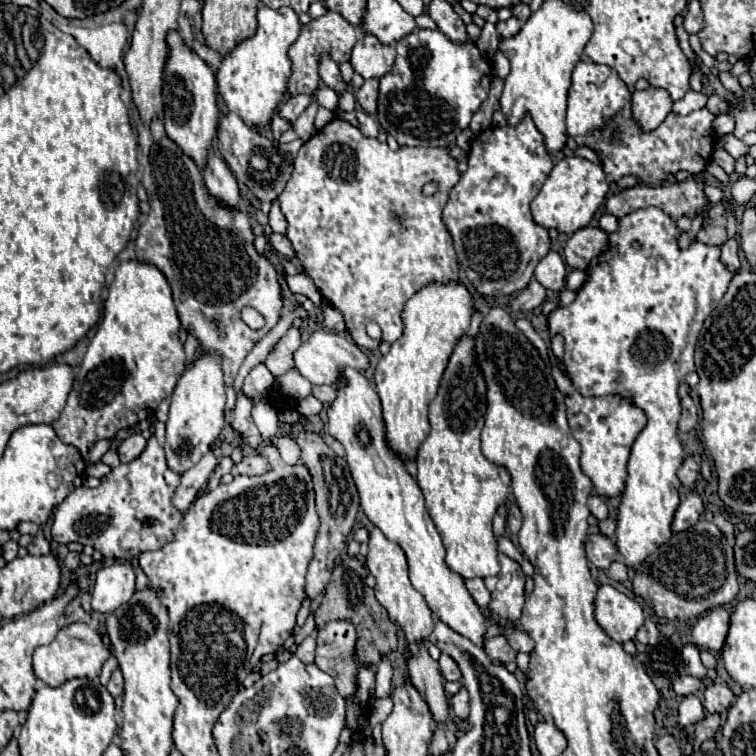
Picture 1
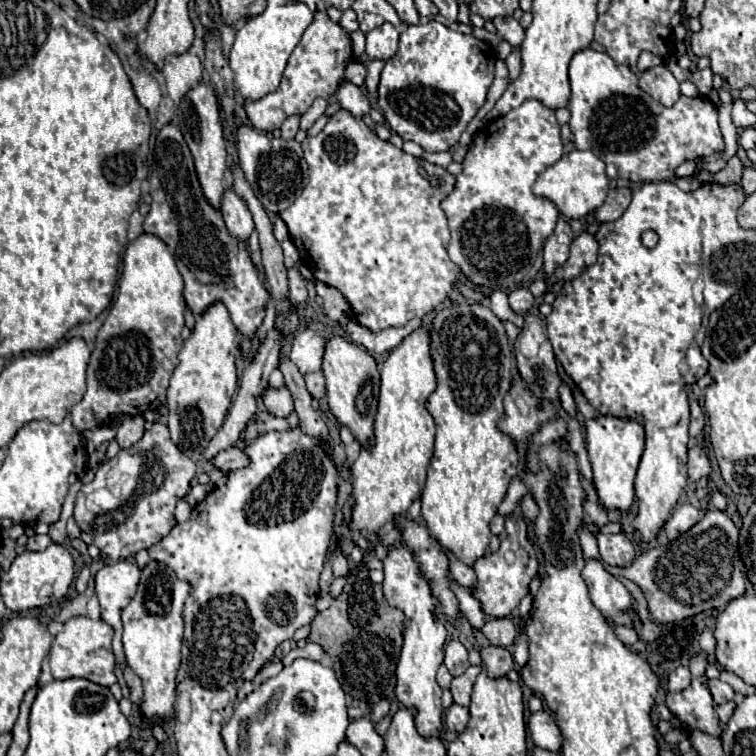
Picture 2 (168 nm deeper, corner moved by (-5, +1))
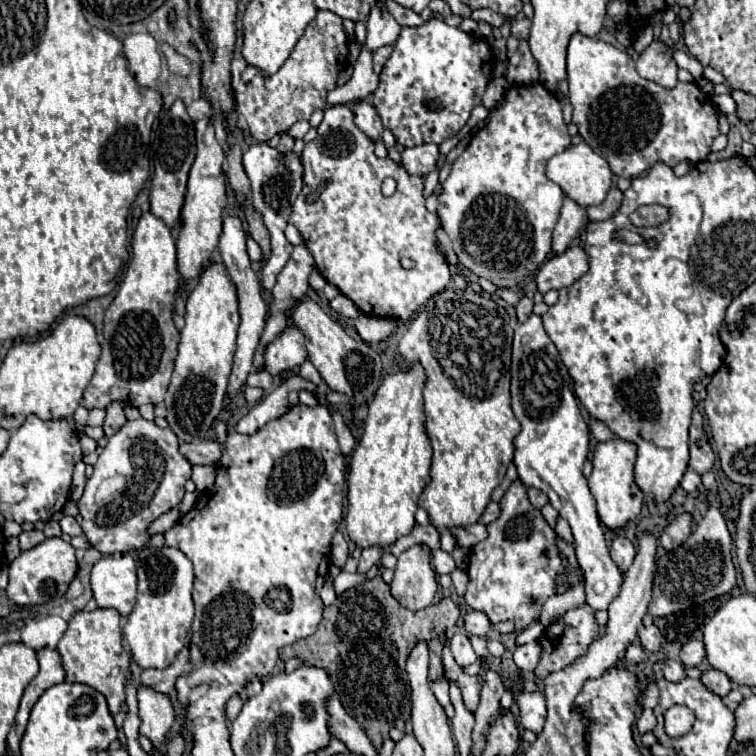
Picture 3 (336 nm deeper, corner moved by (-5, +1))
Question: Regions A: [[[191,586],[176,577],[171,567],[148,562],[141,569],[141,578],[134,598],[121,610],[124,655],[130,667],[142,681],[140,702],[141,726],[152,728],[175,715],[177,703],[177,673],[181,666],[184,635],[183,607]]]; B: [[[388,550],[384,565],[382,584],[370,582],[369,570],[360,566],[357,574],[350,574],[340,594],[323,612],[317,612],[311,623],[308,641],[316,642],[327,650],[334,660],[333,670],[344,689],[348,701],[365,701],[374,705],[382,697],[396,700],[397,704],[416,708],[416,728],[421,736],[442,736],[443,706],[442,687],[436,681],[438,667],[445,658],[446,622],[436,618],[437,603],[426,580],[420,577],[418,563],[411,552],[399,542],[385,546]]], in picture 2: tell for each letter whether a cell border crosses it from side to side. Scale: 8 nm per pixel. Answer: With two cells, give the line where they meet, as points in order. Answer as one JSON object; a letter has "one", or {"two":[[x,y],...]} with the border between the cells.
{"A":"one","B":{"two":[[382,585],[385,599],[404,615],[401,648],[394,671],[395,699]]}}

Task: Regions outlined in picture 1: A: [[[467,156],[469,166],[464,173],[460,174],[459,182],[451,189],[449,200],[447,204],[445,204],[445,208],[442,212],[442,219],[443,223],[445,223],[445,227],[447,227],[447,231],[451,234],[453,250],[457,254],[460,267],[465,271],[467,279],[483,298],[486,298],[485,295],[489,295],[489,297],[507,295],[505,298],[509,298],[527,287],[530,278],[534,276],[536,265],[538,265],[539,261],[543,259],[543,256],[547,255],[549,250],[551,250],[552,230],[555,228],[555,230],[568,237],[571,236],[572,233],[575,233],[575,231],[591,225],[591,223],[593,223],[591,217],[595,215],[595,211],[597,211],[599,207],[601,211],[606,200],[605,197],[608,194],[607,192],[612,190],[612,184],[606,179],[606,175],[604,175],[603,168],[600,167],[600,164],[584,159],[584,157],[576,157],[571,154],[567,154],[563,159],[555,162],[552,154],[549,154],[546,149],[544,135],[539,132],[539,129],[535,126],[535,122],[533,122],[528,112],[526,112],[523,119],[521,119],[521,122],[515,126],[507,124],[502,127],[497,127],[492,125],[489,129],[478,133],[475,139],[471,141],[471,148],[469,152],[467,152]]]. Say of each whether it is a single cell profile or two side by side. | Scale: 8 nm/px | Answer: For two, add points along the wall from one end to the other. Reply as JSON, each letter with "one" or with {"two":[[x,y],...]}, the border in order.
{"A":{"two":[[554,161],[538,192],[529,204],[532,218],[551,231]]}}

